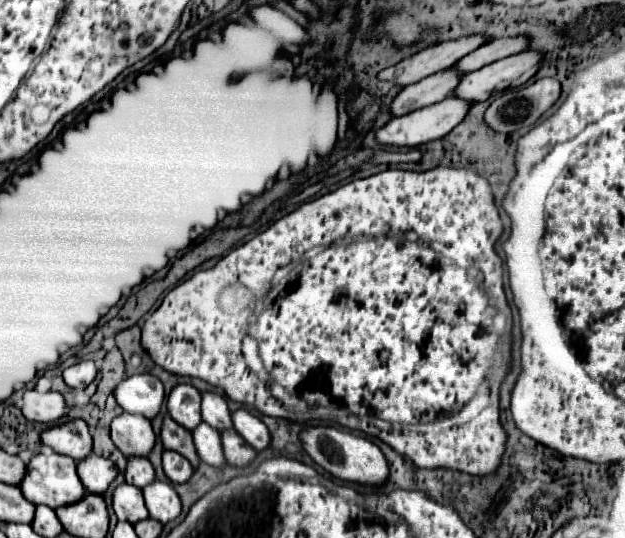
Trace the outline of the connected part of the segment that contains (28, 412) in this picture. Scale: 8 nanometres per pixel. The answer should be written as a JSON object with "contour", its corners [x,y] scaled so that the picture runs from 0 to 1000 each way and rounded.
{"contour":[[[56,721],[37,732],[37,773],[50,784],[88,784],[104,770],[104,743],[94,729],[59,729]]]}

